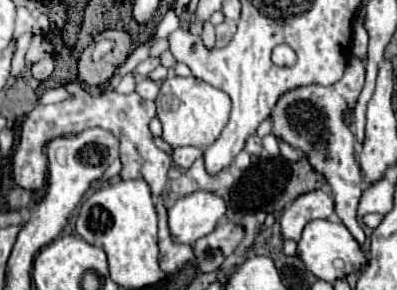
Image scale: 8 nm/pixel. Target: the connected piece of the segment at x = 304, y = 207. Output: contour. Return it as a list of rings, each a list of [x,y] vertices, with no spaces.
[[[314,190],[296,198],[296,202],[288,204],[282,212],[280,226],[282,236],[290,240],[300,240],[302,228],[314,218],[328,218],[334,212],[332,196],[324,190]]]

